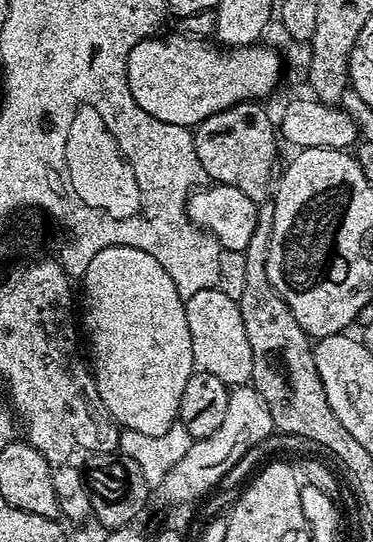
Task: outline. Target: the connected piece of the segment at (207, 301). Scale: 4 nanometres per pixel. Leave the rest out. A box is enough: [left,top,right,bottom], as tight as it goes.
[184,287,253,388]

